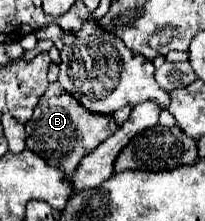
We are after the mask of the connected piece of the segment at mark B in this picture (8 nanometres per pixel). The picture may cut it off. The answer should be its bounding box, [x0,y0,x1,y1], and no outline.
[25,85,119,179]

